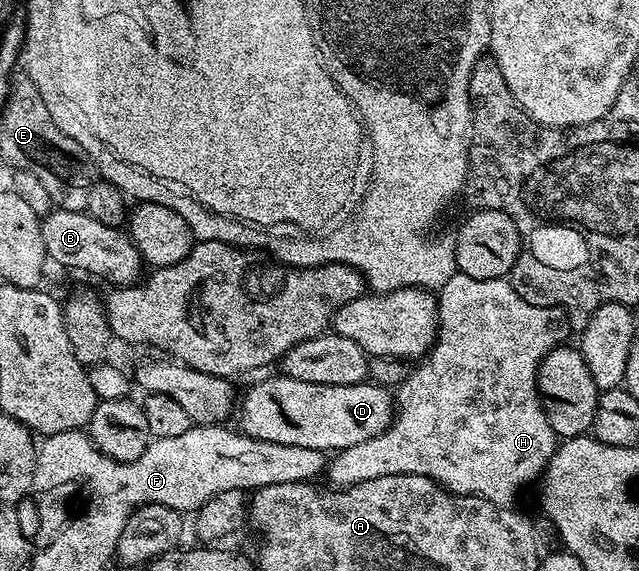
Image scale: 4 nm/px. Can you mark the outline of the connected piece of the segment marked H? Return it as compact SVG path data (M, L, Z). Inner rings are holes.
M457 272L446 280L446 284L438 291L438 301L436 304L436 315L440 325L436 331L436 343L431 350L424 355L420 366L409 373L408 378L395 391L394 394L394 414L392 422L387 430L382 431L378 436L366 440L362 444L354 444L354 448L346 448L335 455L336 458L327 463L326 478L329 478L331 485L336 488L362 484L366 480L374 480L378 476L390 476L391 474L417 474L426 476L434 480L445 490L451 490L453 494L473 494L479 498L490 500L490 504L498 504L509 508L515 507L516 497L523 492L524 486L528 486L537 481L543 475L544 469L548 467L548 462L552 459L552 453L556 451L558 445L558 435L552 431L550 420L544 411L544 405L540 403L540 394L536 390L536 373L544 359L550 351L557 346L569 341L570 327L568 317L559 306L535 306L522 296L518 296L515 285L508 278L494 278L492 280L476 280L465 274Z

